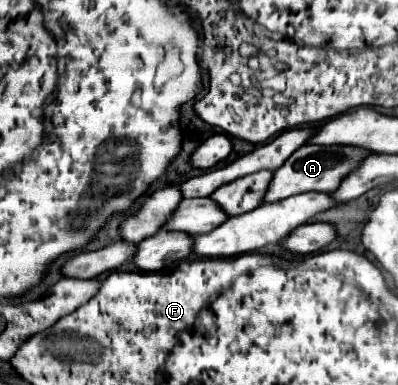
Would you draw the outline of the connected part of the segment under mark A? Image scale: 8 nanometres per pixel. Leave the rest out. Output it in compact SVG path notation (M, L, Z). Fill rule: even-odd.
M302 146L278 170L274 170L274 178L264 194L264 202L280 202L306 192L332 192L364 156L368 156L368 152L350 146Z

